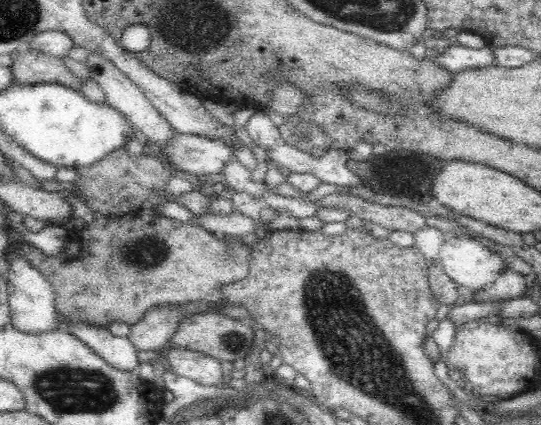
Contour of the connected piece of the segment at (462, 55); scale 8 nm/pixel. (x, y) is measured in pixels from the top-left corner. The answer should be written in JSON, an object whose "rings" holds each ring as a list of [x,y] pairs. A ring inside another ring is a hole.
{"rings":[[[449,44],[432,58],[432,60],[448,72],[466,70],[481,66],[494,65],[494,59],[489,45],[484,48],[474,49],[462,44]]]}

